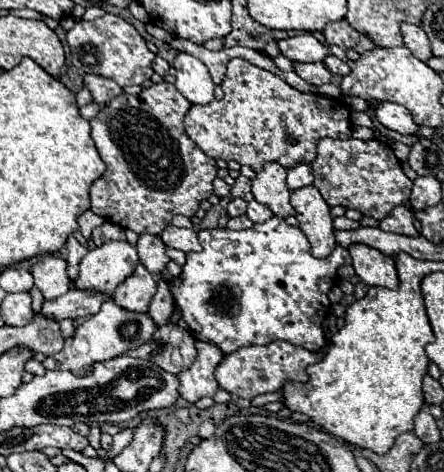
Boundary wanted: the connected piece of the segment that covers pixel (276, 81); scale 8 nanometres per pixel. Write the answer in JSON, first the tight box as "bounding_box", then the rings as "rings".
{"bounding_box":[184,58,350,172],"rings":[[[232,58],[226,66],[226,76],[220,84],[224,88],[224,98],[214,100],[206,106],[190,106],[184,128],[186,134],[210,156],[210,158],[222,158],[222,160],[236,160],[242,166],[250,166],[254,172],[258,172],[266,162],[278,162],[284,168],[292,168],[300,162],[310,164],[316,158],[316,142],[324,136],[328,138],[350,138],[350,110],[344,108],[334,98],[324,98],[316,94],[304,94],[296,88],[288,86],[284,80],[280,80],[276,74],[262,70],[242,58]]]}

